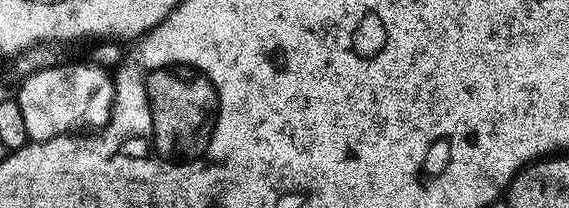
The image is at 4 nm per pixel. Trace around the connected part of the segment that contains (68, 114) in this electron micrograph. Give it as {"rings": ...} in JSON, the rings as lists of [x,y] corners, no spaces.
{"rings":[[[63,64],[42,68],[22,81],[17,99],[25,117],[28,141],[49,140],[76,131],[75,128],[95,108],[95,100],[110,101],[113,80],[95,64]]]}

